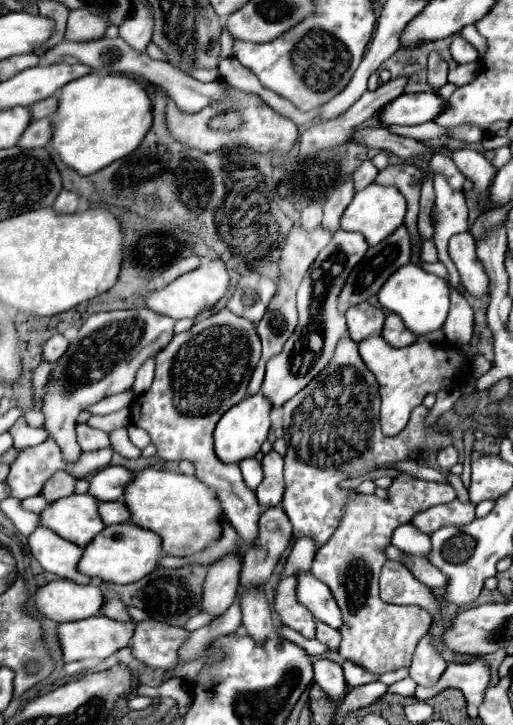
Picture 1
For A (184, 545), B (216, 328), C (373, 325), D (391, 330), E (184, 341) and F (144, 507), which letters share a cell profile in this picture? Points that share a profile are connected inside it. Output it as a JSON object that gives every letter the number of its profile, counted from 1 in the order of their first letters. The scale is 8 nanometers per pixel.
{"A":1,"B":2,"C":3,"D":4,"E":2,"F":1}

